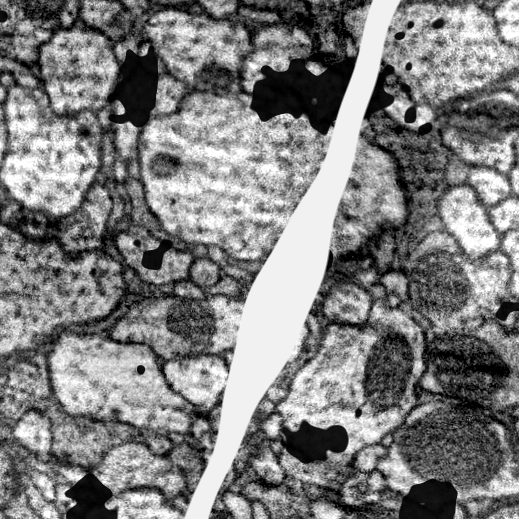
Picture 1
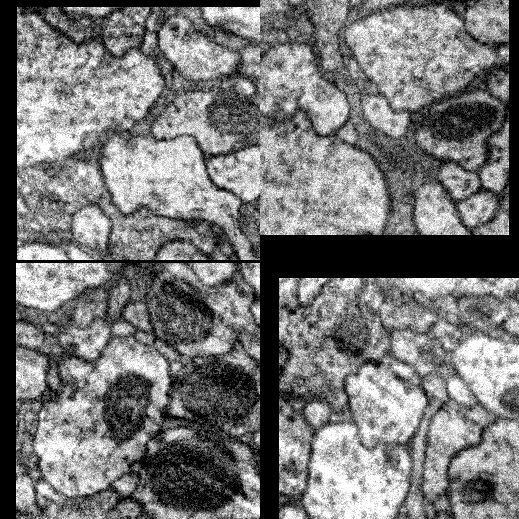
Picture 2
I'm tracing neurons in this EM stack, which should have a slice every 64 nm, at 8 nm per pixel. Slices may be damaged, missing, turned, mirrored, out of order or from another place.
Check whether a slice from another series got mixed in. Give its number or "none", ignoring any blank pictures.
none

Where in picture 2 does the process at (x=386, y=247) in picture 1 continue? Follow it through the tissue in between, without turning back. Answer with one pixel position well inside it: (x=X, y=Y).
(x=119, y=295)

